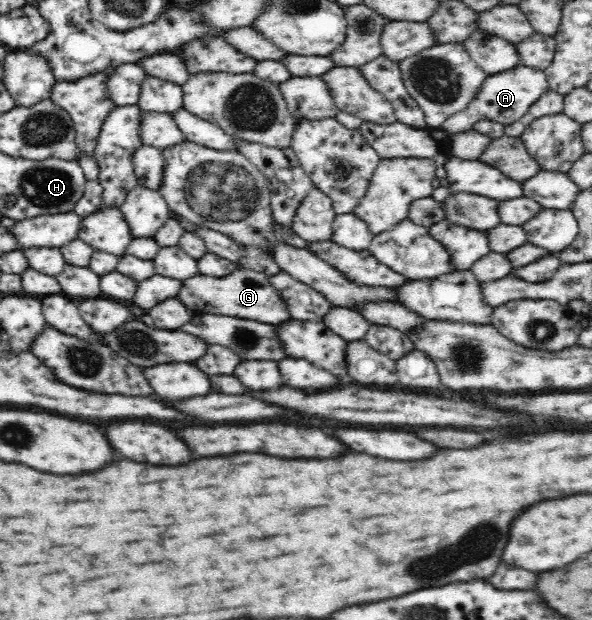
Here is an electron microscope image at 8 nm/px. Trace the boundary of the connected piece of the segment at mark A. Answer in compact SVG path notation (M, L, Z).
M523 64L505 72L488 75L483 81L479 93L467 108L450 117L439 129L449 135L469 132L477 122L494 121L505 126L518 122L535 102L549 89L546 74Z

